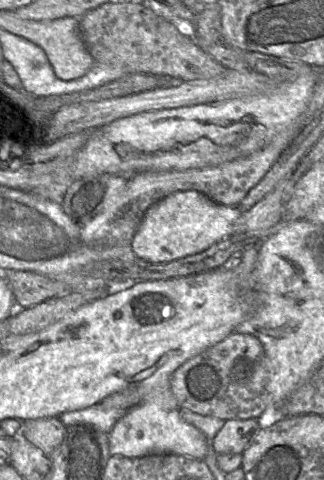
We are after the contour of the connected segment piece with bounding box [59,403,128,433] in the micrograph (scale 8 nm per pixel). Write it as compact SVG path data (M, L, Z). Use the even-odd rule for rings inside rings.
M100 404L87 408L63 413L59 418L65 427L77 424L89 424L103 432L110 432L116 422L121 419L128 409L105 409Z

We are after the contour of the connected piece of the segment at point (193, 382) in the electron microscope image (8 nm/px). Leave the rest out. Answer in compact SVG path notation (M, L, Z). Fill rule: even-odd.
M234 331L177 368L170 386L180 408L223 420L258 419L269 402L263 346L255 336Z

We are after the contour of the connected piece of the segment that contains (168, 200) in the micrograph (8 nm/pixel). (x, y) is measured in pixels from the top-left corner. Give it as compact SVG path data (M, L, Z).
M198 191L174 192L147 210L131 242L131 248L138 258L149 263L179 260L203 252L229 238L241 216L238 206L216 203Z

